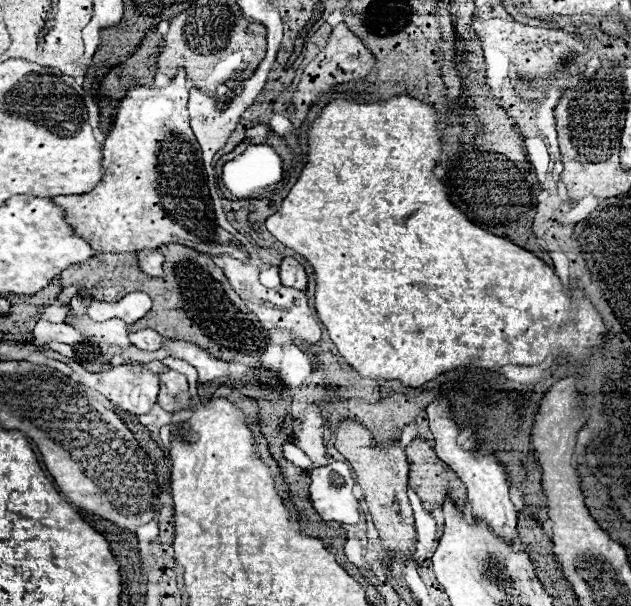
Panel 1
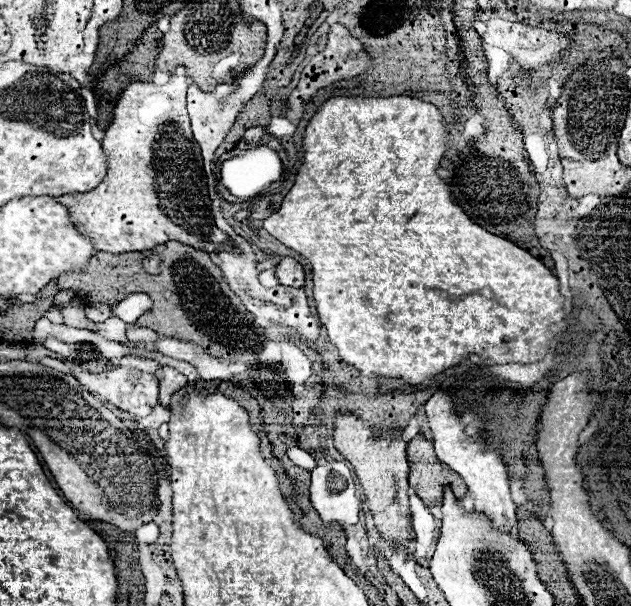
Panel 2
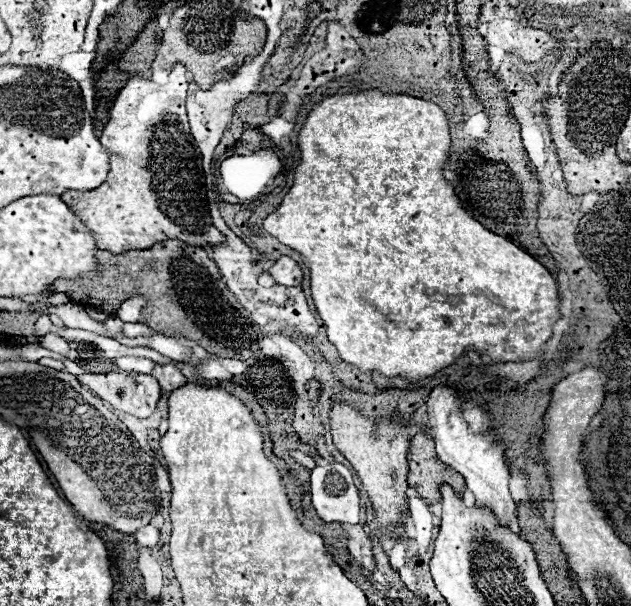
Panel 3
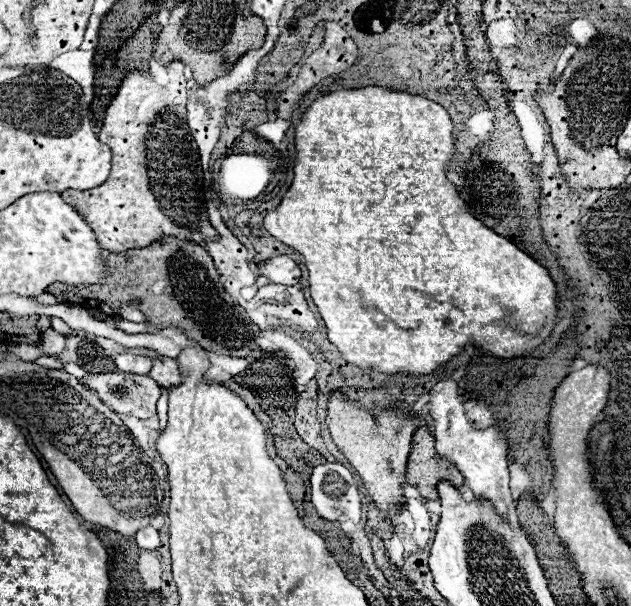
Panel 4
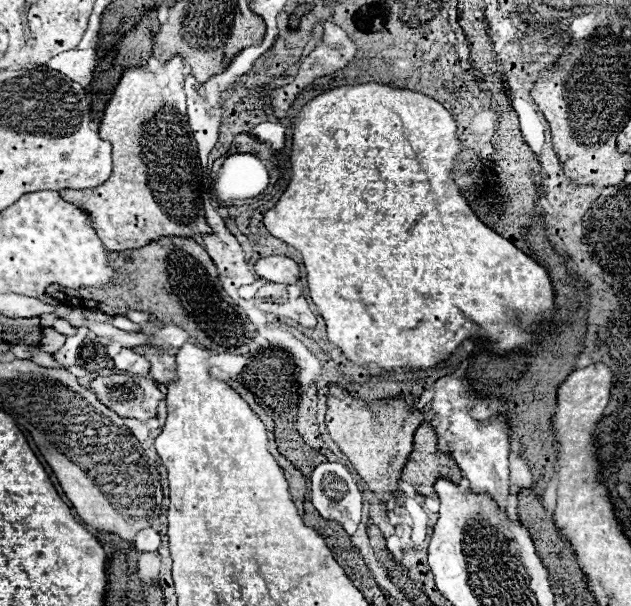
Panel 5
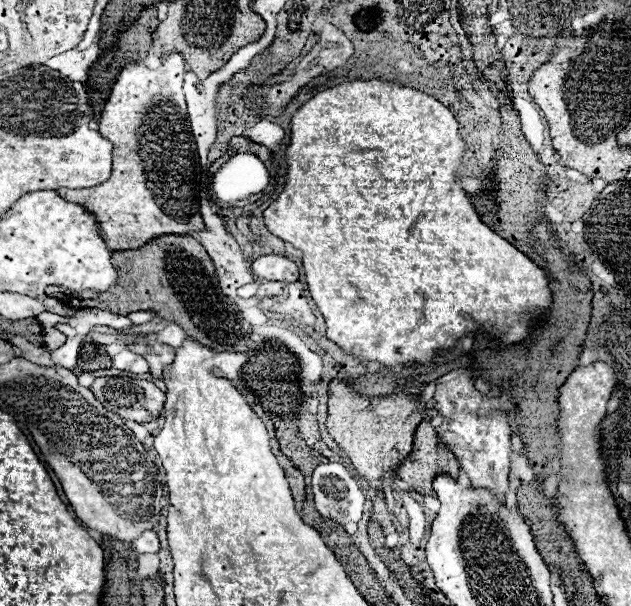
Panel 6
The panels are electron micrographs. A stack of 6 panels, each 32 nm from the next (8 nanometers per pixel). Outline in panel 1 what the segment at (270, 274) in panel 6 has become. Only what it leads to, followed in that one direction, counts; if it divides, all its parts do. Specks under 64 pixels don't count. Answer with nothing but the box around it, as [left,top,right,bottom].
[278,258,306,290]

